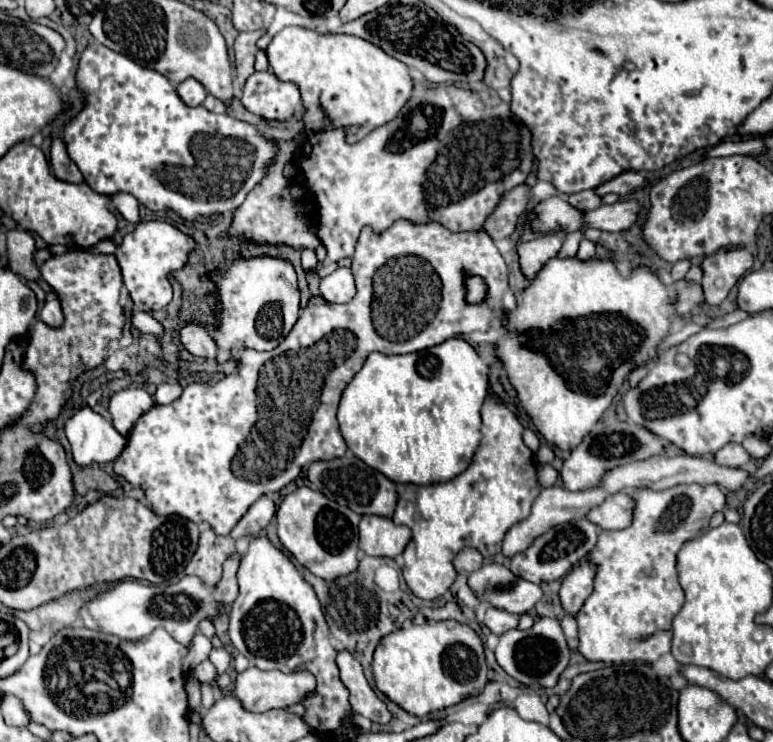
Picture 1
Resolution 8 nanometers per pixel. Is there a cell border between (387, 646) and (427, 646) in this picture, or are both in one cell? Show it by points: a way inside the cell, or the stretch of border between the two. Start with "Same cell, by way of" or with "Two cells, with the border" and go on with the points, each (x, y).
Same cell, by way of (388, 643), (409, 640)

